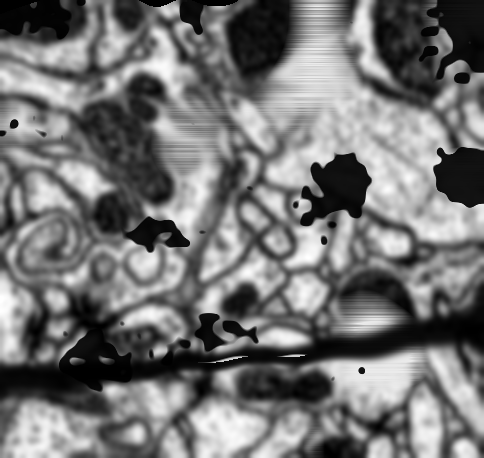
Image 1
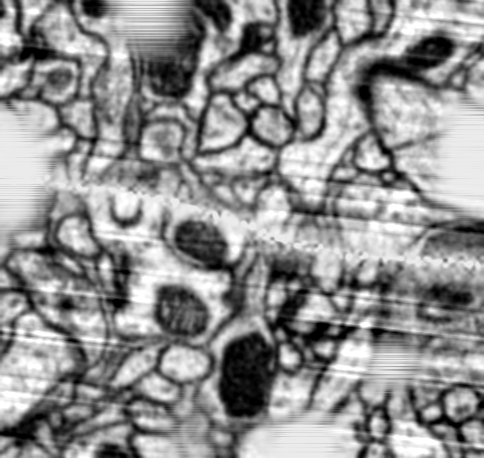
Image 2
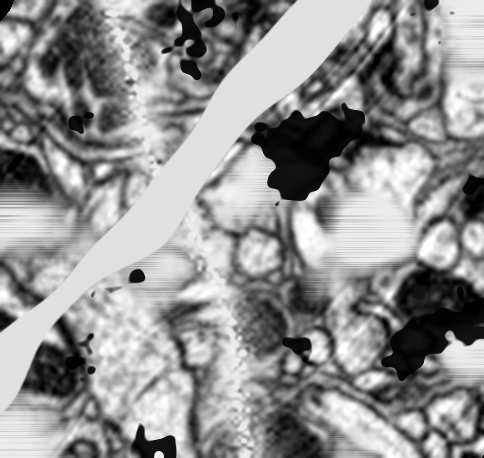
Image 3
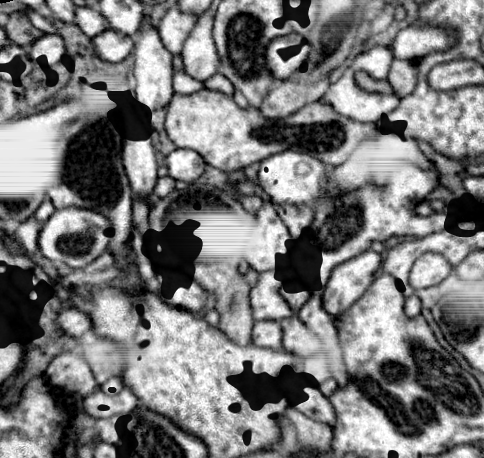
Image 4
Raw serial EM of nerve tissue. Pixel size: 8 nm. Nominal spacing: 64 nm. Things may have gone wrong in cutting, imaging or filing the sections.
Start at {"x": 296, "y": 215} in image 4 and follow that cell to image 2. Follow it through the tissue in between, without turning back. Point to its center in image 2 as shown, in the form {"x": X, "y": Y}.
{"x": 245, "y": 191}

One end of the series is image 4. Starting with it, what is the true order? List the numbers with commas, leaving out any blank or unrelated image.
4, 1, 3, 2

